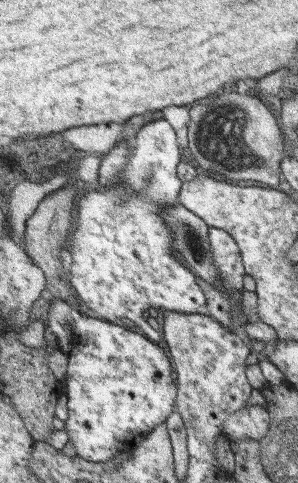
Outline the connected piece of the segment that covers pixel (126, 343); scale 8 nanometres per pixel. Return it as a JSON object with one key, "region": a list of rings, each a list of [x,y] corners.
{"region":[[[53,299],[48,326],[60,341],[59,349],[68,360],[64,374],[66,386],[63,391],[67,399],[68,415],[64,428],[53,430],[46,442],[59,450],[64,443],[72,443],[76,456],[93,462],[106,462],[114,458],[115,454],[130,450],[156,426],[164,424],[172,411],[174,397],[178,397],[178,389],[174,387],[170,377],[171,361],[168,361],[158,345],[150,343],[138,333],[122,329],[122,325],[118,327],[107,320],[90,318],[60,299]]]}

